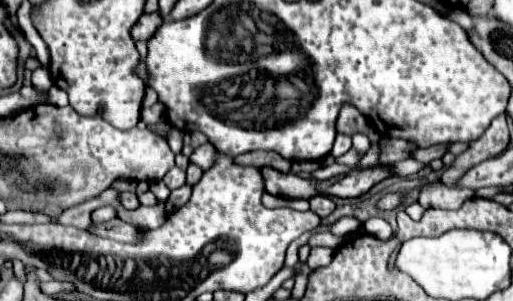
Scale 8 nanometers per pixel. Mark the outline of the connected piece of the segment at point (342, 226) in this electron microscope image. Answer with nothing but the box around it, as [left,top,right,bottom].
[329,217,359,235]

